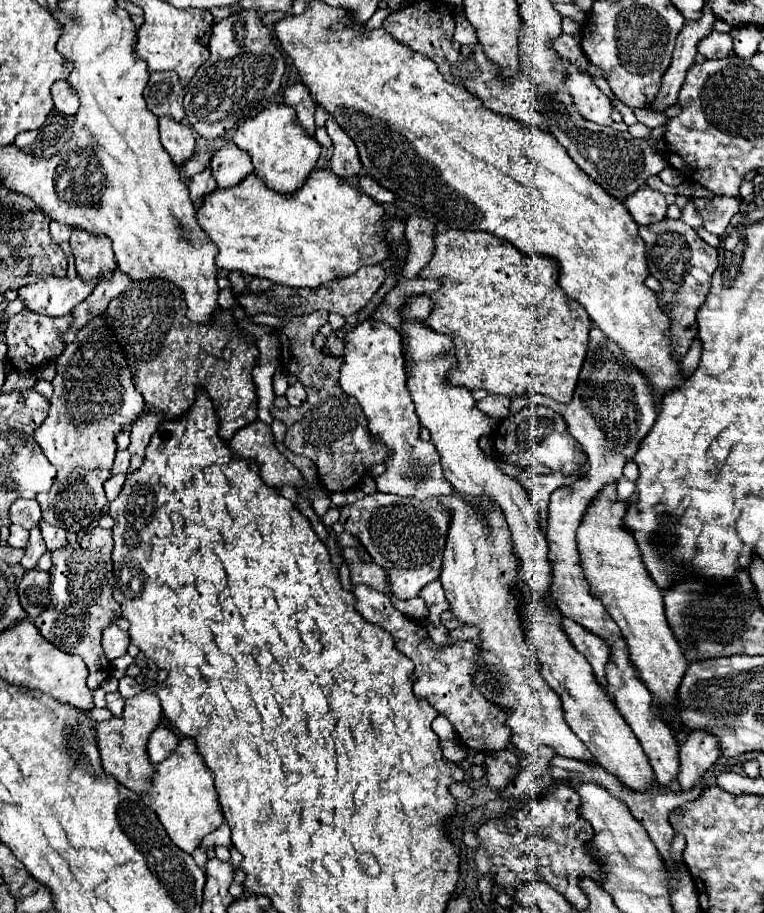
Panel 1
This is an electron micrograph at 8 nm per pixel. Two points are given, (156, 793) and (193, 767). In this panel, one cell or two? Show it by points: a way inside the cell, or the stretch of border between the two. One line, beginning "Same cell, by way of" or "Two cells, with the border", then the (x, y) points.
Same cell, by way of (173, 776)

